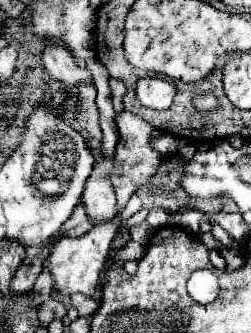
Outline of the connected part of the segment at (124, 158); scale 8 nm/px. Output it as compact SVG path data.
M122 111L116 115L116 125L118 125L118 145L116 145L116 157L114 157L114 169L112 169L112 181L114 181L114 191L116 191L116 199L118 199L118 207L124 209L124 205L128 203L128 199L138 191L140 185L148 183L150 177L158 171L158 165L162 161L162 153L156 151L152 147L152 141L160 135L164 135L162 131L158 131L156 127L152 127L150 123L146 123L142 117L132 115L128 111Z

